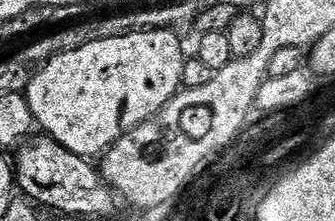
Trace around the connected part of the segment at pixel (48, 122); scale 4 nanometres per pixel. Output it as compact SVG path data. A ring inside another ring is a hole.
M154 28L148 32L130 32L101 42L89 42L89 46L81 46L81 50L57 54L32 75L25 93L34 123L73 154L86 158L102 157L127 131L147 120L156 119L183 88L185 53L179 34L175 30Z

